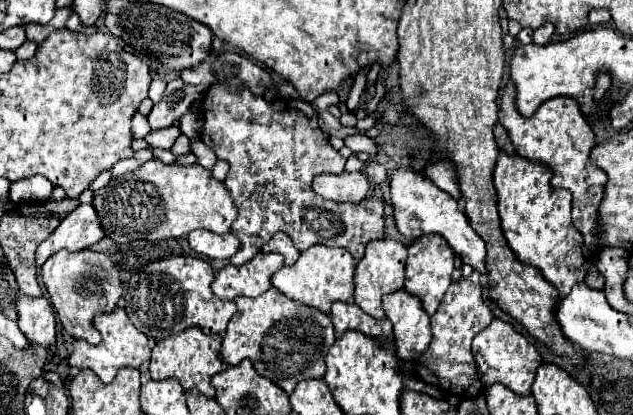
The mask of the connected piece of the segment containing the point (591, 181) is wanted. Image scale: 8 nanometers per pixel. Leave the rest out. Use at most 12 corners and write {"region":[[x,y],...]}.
{"region":[[501,94],[499,122],[519,156],[547,164],[573,192],[573,224],[591,252],[607,174],[589,158],[595,132],[575,98],[531,118]]}

